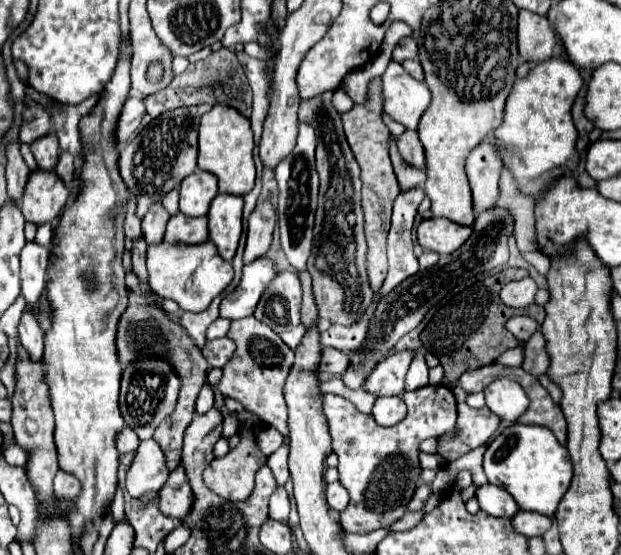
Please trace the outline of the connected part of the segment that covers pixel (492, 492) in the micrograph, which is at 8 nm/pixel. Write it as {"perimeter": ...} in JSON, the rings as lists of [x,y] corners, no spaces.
{"perimeter":[[[483,484],[483,486],[479,486],[475,490],[475,498],[477,498],[481,510],[487,512],[487,514],[491,514],[491,516],[513,518],[515,512],[519,510],[515,498],[503,486]]]}

